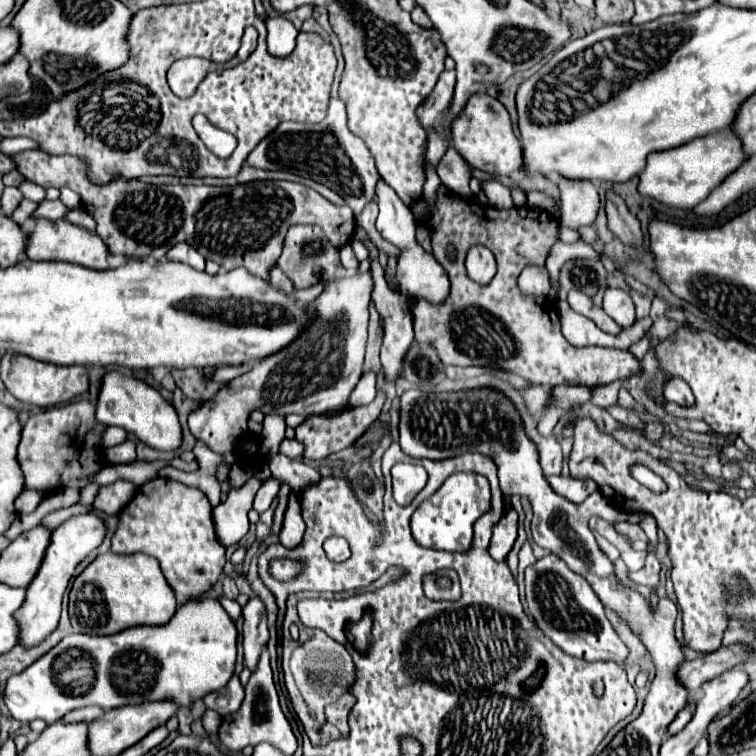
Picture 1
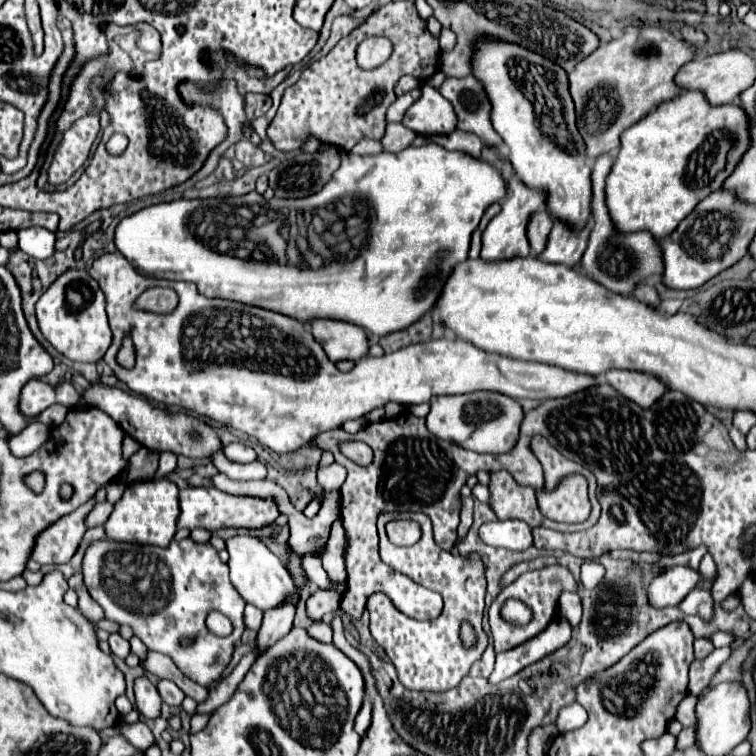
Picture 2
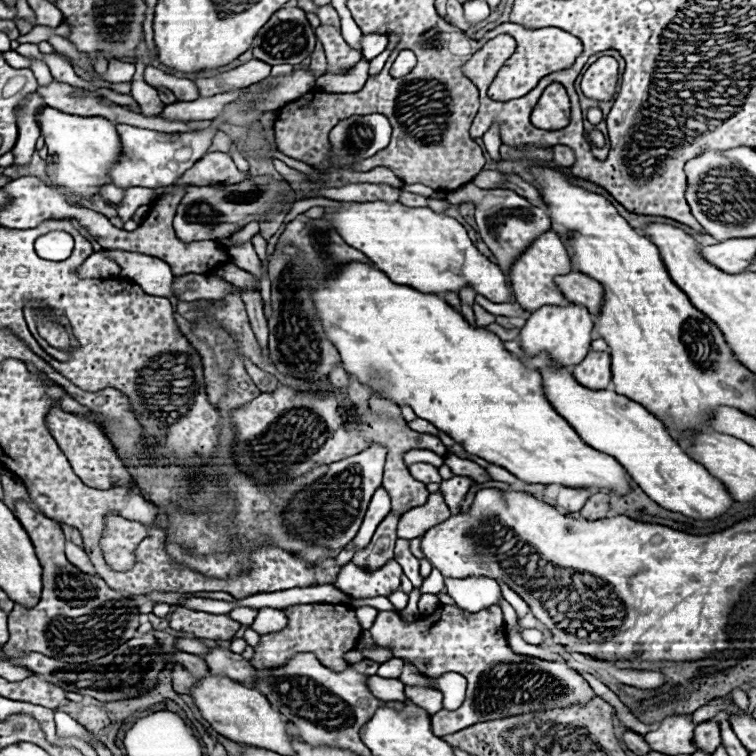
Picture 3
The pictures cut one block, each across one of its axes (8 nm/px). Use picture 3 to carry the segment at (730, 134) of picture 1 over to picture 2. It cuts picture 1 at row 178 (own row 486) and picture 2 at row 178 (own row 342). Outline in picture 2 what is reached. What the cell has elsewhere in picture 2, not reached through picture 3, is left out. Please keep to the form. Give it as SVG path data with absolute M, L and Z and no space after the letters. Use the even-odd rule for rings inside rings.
M506 156L500 158L500 172L504 176L504 180L508 182L508 196L506 200L502 202L502 210L500 214L496 214L488 228L484 230L482 234L482 252L480 256L484 260L502 260L502 258L514 258L514 256L528 256L530 254L530 244L528 244L528 238L526 238L526 228L528 228L528 222L530 222L530 216L546 204L546 192L544 190L534 190L534 188L528 188L524 182L520 182L514 174L514 168L512 164L508 162Z

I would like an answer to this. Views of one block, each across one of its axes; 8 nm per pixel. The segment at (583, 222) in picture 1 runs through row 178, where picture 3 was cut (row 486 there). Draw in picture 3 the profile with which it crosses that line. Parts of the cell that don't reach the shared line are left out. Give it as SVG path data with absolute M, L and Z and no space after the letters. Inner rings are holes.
M560 486L558 498L556 498L556 508L562 514L574 514L586 504L586 498L590 498L590 494L592 494L590 490L574 490L568 486Z

